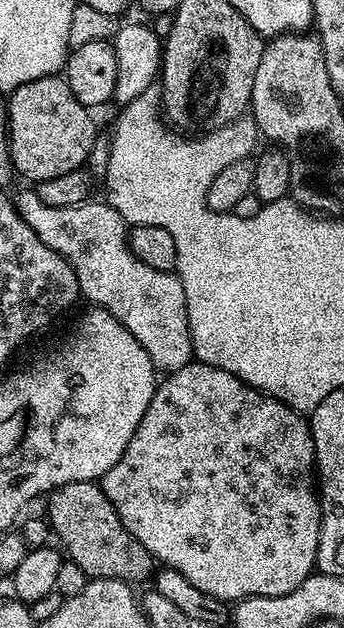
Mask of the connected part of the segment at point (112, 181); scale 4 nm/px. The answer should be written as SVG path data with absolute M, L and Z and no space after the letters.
M155 83L139 97L124 104L115 131L111 133L110 155L103 182L108 191L105 201L117 211L124 223L130 226L157 225L169 231L173 229L173 215L179 215L179 199L207 201L207 191L214 177L226 165L246 160L256 150L255 143L259 141L259 134L254 116L244 113L236 119L218 124L215 131L201 139L187 139L191 137L172 131L166 125L161 118L161 106L162 88Z

